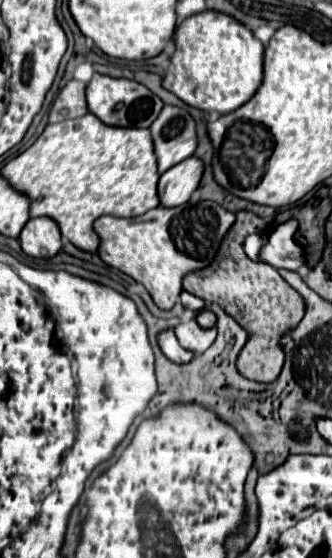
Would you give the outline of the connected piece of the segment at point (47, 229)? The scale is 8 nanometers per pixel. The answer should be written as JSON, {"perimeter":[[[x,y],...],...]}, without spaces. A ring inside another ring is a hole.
{"perimeter":[[[40,216],[28,220],[18,240],[28,256],[44,258],[44,256],[54,256],[60,250],[60,238],[62,236],[58,224],[48,216]]]}

